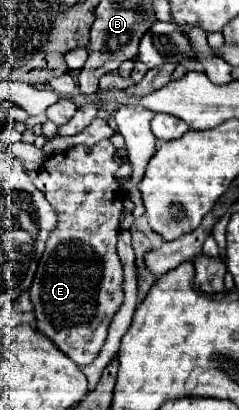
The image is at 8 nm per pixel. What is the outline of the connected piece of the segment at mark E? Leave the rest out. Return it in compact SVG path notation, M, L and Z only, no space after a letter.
M99 141L91 147L75 145L49 157L33 181L57 213L57 225L47 239L31 285L37 329L79 367L89 365L99 355L109 323L123 303L123 267L117 255L123 191L115 179L119 165L113 153L111 141Z

